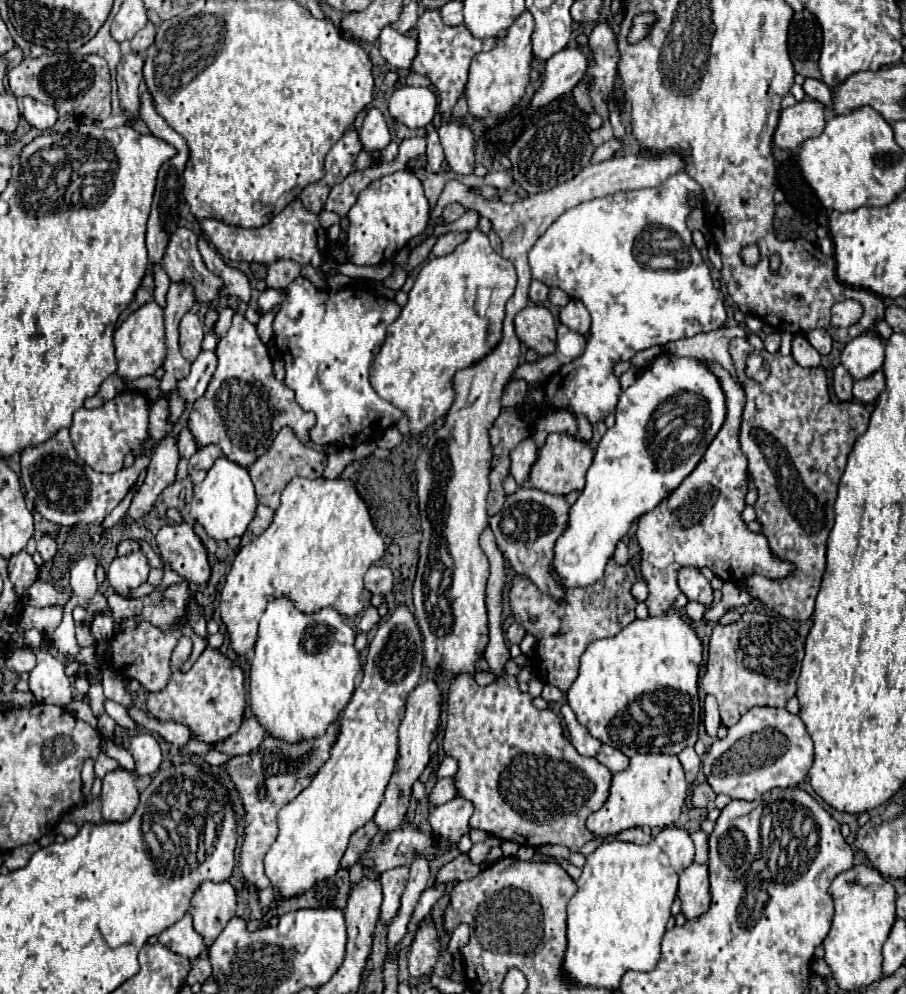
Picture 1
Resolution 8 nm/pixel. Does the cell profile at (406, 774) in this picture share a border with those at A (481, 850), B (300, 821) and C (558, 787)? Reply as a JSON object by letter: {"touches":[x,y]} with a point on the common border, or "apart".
{"A":"apart","B":{"touches":[398,748]},"C":{"touches":[443,702]}}

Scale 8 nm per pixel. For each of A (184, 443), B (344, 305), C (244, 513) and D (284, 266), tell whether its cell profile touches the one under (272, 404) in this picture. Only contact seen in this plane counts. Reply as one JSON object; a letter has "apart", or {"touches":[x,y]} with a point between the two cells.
{"A":{"touches":[193,436]},"B":{"touches":[302,409]},"C":{"touches":[235,461]},"D":"apart"}

